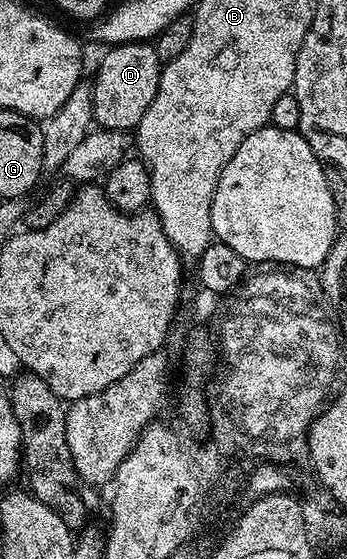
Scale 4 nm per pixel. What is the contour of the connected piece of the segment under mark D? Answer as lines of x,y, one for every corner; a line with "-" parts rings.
149,42
140,43
120,43
109,48
110,51
98,63
98,72
92,78
92,86
94,88
94,123
99,128
107,131
122,131
130,133
135,130
140,121
140,117
144,117
144,113
148,113
148,105
152,105
152,97
156,97
156,89
160,85
160,77
162,76
162,68
164,66
158,54

